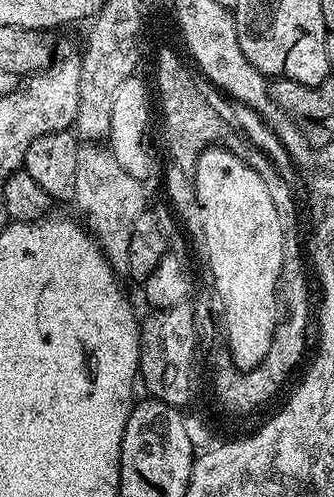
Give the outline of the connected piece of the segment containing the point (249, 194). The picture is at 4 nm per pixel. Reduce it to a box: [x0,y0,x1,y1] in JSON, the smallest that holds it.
[195,146,284,372]

